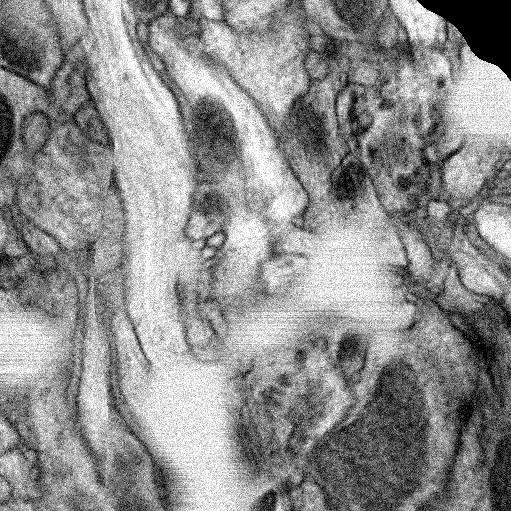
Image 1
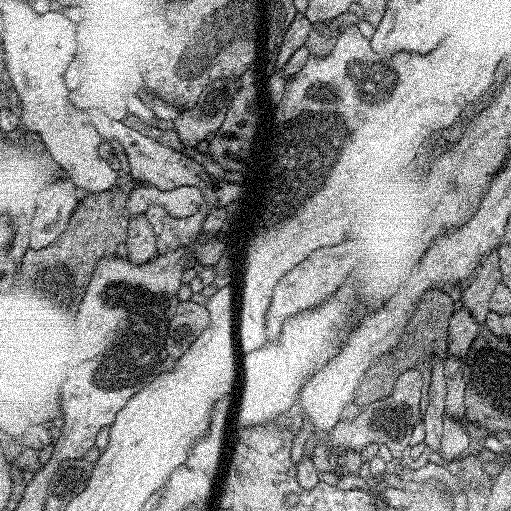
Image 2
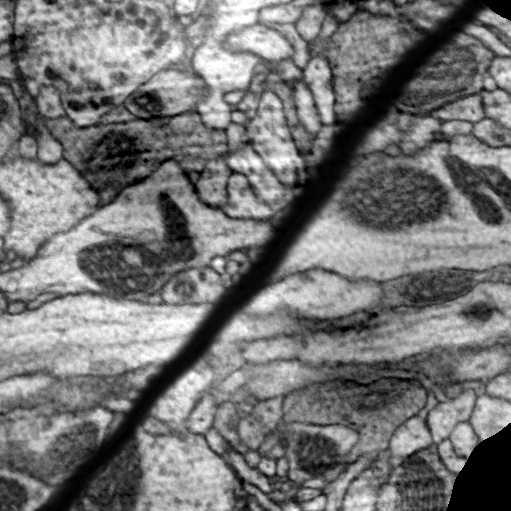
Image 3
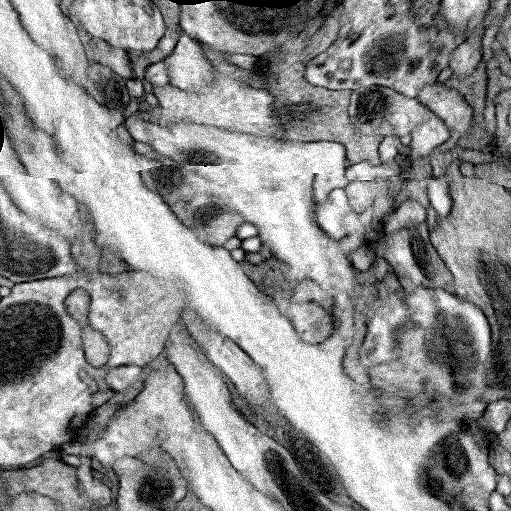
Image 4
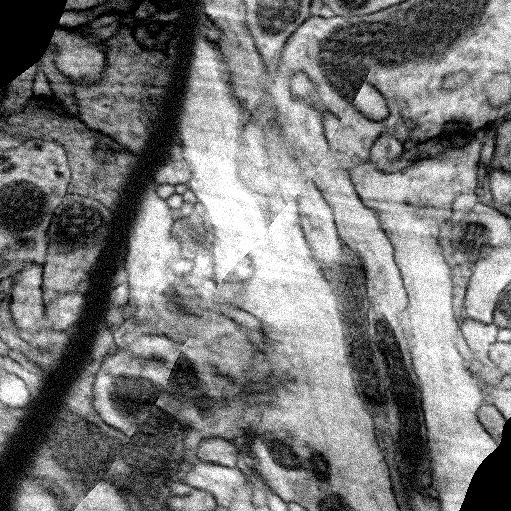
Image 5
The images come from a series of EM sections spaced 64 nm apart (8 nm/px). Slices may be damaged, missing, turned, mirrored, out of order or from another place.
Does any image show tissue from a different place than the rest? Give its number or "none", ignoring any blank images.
none

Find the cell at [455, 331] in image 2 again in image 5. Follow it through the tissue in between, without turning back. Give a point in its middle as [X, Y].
[492, 275]

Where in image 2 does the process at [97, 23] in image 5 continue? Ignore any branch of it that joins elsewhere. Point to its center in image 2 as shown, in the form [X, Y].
[39, 437]

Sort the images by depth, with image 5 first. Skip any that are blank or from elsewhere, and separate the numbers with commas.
5, 4, 1, 3, 2

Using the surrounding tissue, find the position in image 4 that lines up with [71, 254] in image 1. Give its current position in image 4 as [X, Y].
[152, 364]

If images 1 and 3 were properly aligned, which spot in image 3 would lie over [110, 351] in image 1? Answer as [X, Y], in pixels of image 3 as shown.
[281, 328]

